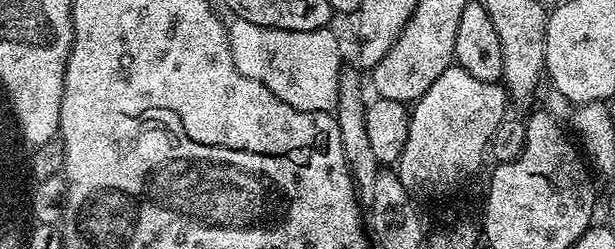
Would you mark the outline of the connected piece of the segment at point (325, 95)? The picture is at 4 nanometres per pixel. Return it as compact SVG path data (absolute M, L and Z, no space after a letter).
M233 17L227 23L228 43L236 70L250 80L258 80L286 104L299 110L331 111L338 100L340 42L335 29L314 32L290 32L250 24L250 20Z

